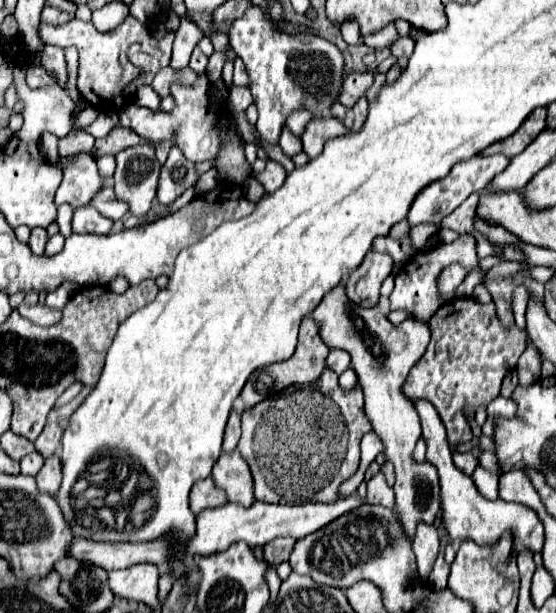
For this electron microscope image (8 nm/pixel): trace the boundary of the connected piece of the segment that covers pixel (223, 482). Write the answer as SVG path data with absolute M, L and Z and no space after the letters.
M239 450L223 452L213 466L213 480L217 488L225 490L229 500L241 506L251 506L255 502L253 496L253 476L249 464L243 460Z

